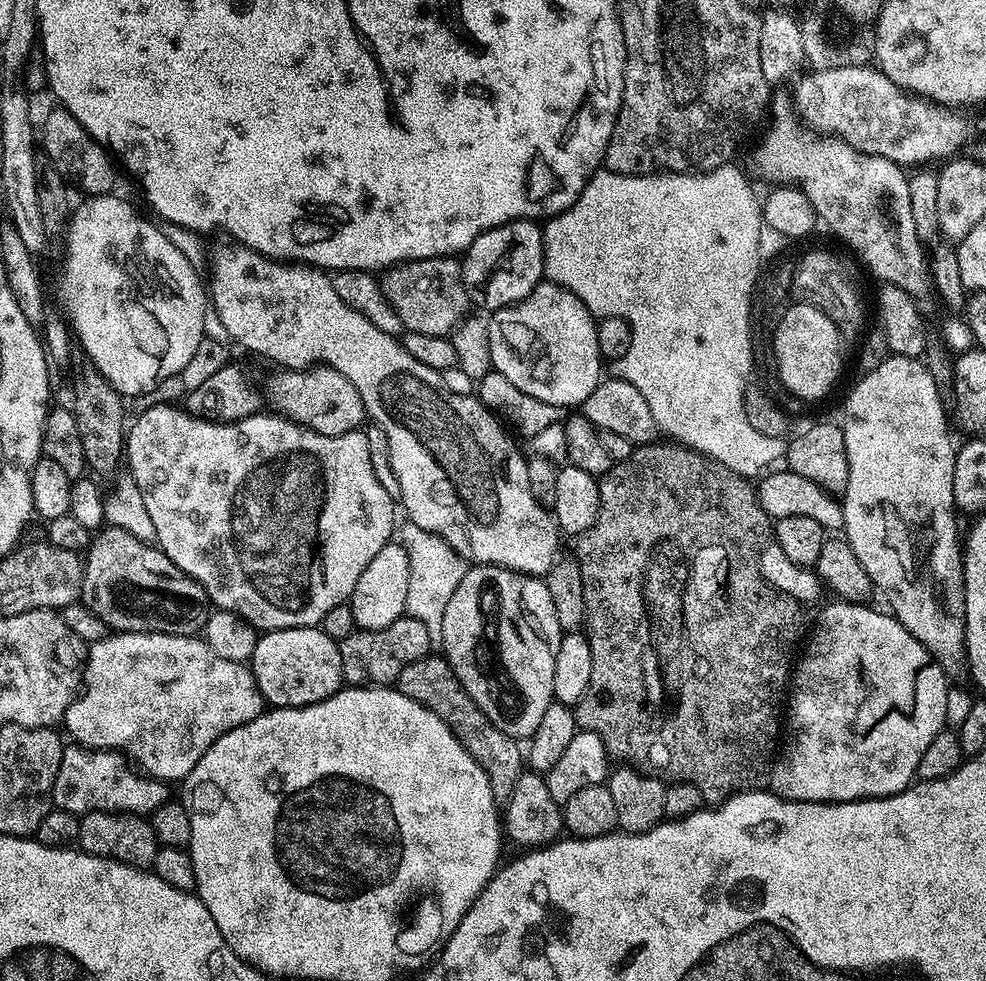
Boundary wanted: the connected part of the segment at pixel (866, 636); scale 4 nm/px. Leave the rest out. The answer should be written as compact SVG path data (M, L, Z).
M864 602L835 603L828 604L821 610L820 617L816 620L816 629L813 632L811 629L807 637L808 649L805 650L804 657L802 652L790 676L790 691L786 696L786 735L783 737L778 759L773 763L770 777L770 790L775 796L781 796L783 800L837 804L851 800L877 800L880 796L898 794L917 779L922 754L926 754L926 746L930 746L936 735L946 728L946 694L950 681L944 677L945 665L935 660L924 649L922 642L918 642L918 638L914 638L914 634L910 634L910 630L906 630L906 626L902 626L896 621L895 616L887 611L884 613L876 608L867 608L867 603Z

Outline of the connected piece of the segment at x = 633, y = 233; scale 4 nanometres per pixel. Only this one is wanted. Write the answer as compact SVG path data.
M729 162L718 166L717 168L711 168L708 172L661 172L659 174L653 174L650 176L623 176L617 172L609 172L607 170L598 170L588 180L588 185L582 189L578 195L576 195L576 201L565 210L565 212L558 212L555 216L551 217L543 225L542 231L544 234L544 275L549 281L558 286L562 286L566 290L570 290L582 302L589 308L592 315L596 318L603 318L605 316L620 316L632 327L632 341L630 342L630 350L626 350L626 354L622 354L622 358L615 361L614 370L615 375L630 382L642 394L643 398L646 398L646 406L648 407L648 415L651 423L655 425L657 429L661 428L665 432L665 437L671 438L673 441L685 444L686 447L692 448L695 452L702 452L705 456L715 456L718 462L722 462L722 466L726 466L730 470L734 470L734 474L739 476L747 476L749 478L760 478L765 475L773 467L771 465L776 459L783 457L786 452L785 441L781 438L770 438L770 434L761 434L752 423L750 418L746 418L746 402L744 401L744 395L748 389L752 376L752 291L757 291L758 281L760 276L760 228L762 229L762 204L754 193L748 189L748 182L744 178L743 174L735 168L735 163Z

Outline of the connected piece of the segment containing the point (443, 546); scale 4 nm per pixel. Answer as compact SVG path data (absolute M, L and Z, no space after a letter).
M411 522L405 525L398 532L399 543L403 544L410 558L410 587L406 589L404 610L407 615L426 626L426 634L430 634L430 649L440 650L444 647L442 617L446 615L446 605L449 604L458 582L462 582L462 578L468 573L469 565L438 534L422 530L422 526Z

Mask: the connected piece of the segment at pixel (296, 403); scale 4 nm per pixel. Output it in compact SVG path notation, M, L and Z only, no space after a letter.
M317 366L303 370L288 370L283 375L280 380L280 392L288 403L287 415L297 424L313 428L318 434L337 436L357 431L365 423L364 403L358 390L354 390L352 383L342 378L338 370Z

